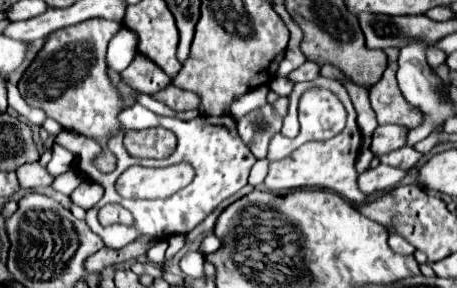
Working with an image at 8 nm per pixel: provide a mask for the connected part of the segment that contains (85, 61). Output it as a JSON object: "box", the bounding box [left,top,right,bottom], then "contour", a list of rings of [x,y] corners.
{"box":[17,18,121,146],"contour":[[[89,18],[81,24],[51,32],[17,84],[25,102],[41,108],[63,128],[91,136],[105,146],[109,134],[119,128],[117,116],[121,112],[121,98],[109,82],[105,68],[107,44],[119,28],[121,24],[113,20]]]}

